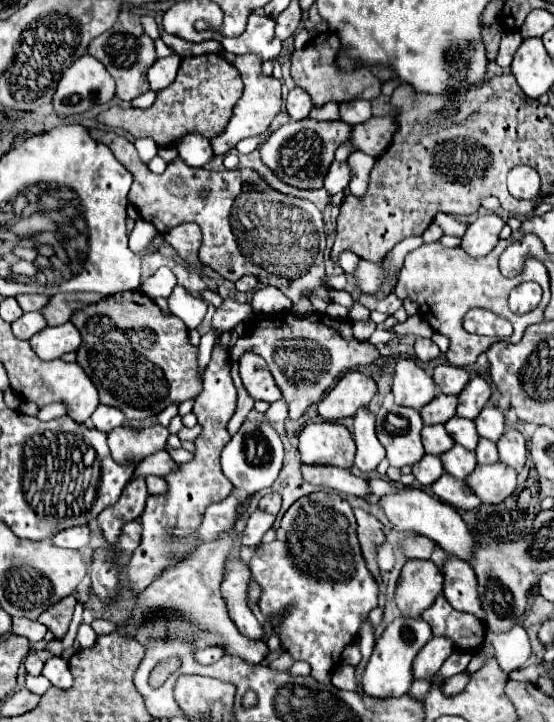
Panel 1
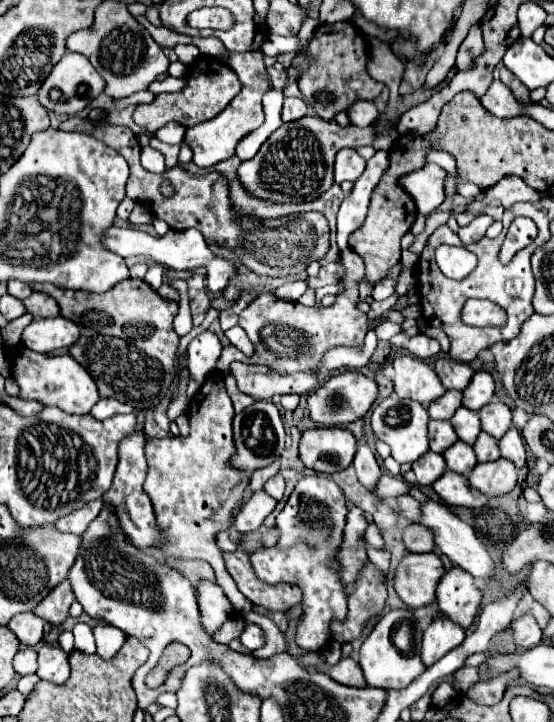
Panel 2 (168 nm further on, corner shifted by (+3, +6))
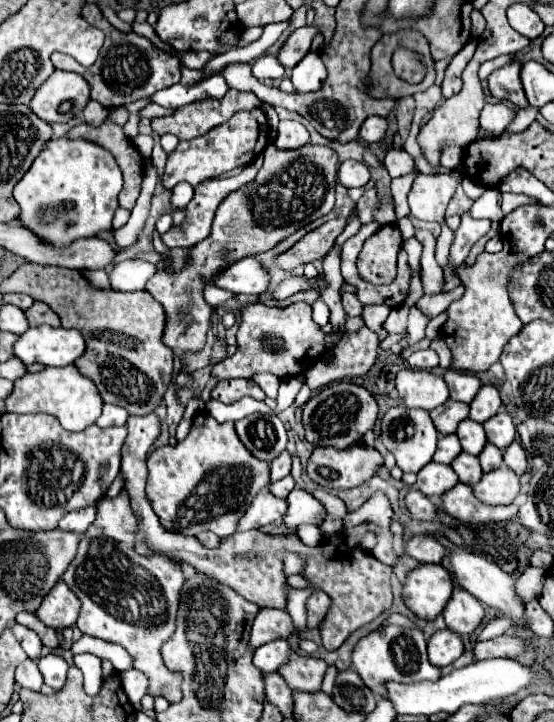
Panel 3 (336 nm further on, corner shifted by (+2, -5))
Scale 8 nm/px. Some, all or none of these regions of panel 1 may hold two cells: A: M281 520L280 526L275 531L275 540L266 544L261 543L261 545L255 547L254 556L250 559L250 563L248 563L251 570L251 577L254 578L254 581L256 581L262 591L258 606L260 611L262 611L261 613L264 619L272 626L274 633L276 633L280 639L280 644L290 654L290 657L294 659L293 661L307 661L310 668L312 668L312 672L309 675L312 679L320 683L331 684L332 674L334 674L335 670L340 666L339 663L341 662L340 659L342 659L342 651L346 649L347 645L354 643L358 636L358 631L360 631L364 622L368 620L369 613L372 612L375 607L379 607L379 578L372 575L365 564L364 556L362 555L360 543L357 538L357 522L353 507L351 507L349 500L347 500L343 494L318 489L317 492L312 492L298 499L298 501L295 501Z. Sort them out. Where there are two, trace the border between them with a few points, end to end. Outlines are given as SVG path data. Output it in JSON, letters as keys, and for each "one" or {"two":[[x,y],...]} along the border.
{"A":"one"}

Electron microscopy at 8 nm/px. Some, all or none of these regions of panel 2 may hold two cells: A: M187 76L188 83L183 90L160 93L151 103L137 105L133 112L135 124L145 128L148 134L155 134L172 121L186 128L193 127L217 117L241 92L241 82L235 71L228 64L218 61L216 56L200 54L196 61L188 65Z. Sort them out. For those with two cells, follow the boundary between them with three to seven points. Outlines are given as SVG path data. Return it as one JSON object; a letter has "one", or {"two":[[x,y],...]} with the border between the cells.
{"A":"one"}

